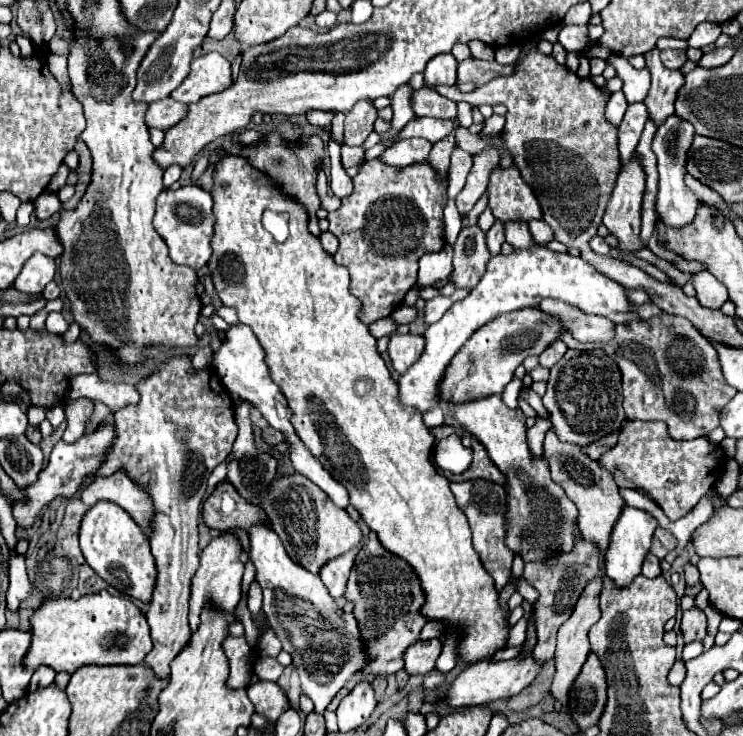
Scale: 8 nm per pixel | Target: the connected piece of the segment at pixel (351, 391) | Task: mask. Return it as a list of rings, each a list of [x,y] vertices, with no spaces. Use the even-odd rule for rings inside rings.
[[[224,156],[218,166],[216,166],[216,174],[214,174],[214,190],[212,190],[212,198],[214,198],[214,214],[216,214],[216,228],[214,228],[214,238],[212,238],[212,258],[208,262],[210,270],[212,270],[212,282],[216,286],[216,292],[220,296],[220,300],[224,302],[224,306],[230,306],[230,308],[236,308],[238,312],[238,318],[242,324],[250,326],[252,332],[256,334],[256,338],[260,340],[264,352],[266,352],[266,364],[270,368],[270,374],[272,374],[272,380],[280,386],[282,394],[286,396],[288,400],[288,406],[292,410],[292,426],[296,428],[296,434],[302,438],[302,442],[306,444],[306,448],[312,452],[312,456],[316,460],[320,460],[320,464],[332,472],[332,476],[348,490],[350,494],[350,504],[358,508],[362,520],[368,524],[368,528],[372,532],[378,534],[378,540],[382,542],[382,546],[392,552],[394,556],[400,556],[402,560],[406,560],[412,570],[416,572],[416,576],[420,576],[420,582],[424,586],[424,606],[420,608],[424,612],[424,616],[428,620],[436,620],[436,622],[446,622],[446,628],[442,632],[440,638],[446,638],[446,636],[460,636],[460,646],[456,648],[458,650],[458,658],[466,664],[472,664],[472,662],[480,662],[480,660],[492,660],[492,656],[498,652],[498,650],[504,650],[506,644],[508,644],[508,632],[510,632],[510,622],[508,622],[508,612],[500,606],[498,598],[498,590],[494,586],[494,580],[492,576],[486,572],[486,568],[482,566],[482,560],[478,556],[478,552],[472,548],[472,536],[470,536],[470,526],[468,526],[468,520],[464,516],[464,512],[458,508],[452,492],[450,492],[450,482],[436,472],[436,466],[432,462],[432,450],[434,450],[434,442],[436,438],[432,436],[432,432],[426,428],[426,424],[422,422],[422,414],[420,410],[412,408],[412,406],[404,406],[400,402],[400,396],[398,396],[398,384],[392,380],[382,356],[378,354],[376,350],[376,338],[370,334],[368,326],[360,322],[358,318],[358,310],[360,310],[360,300],[356,300],[356,296],[350,294],[350,276],[348,276],[348,270],[342,268],[342,266],[336,266],[334,264],[334,258],[322,250],[320,246],[320,240],[316,236],[312,236],[308,232],[308,214],[306,210],[292,198],[286,198],[280,190],[276,190],[276,186],[272,184],[272,180],[268,180],[268,176],[264,176],[262,172],[256,172],[256,168],[252,168],[244,158],[240,156]],[[264,210],[280,210],[280,212],[288,212],[288,226],[290,226],[290,236],[286,238],[286,242],[278,244],[272,234],[268,230],[264,230],[262,226],[262,212]],[[362,378],[370,378],[372,384],[368,384],[368,390],[366,394],[356,394],[358,388],[356,388],[356,382],[362,380]]]

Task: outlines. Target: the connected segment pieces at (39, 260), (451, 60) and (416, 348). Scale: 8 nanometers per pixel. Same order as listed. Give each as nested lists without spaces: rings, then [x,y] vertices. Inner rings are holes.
[[[34,254],[18,274],[14,288],[28,294],[42,294],[44,286],[54,278],[56,264],[44,254]]]
[[[440,54],[434,56],[426,70],[424,70],[424,80],[428,86],[438,86],[438,84],[456,84],[456,58],[452,54]]]
[[[394,332],[390,336],[390,344],[388,344],[388,356],[392,360],[392,368],[398,374],[404,374],[420,358],[422,350],[424,350],[424,338],[422,336]]]

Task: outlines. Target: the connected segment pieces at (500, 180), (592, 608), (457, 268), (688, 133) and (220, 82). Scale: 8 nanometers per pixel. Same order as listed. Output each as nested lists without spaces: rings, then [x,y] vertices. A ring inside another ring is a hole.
[[[516,166],[494,168],[488,180],[488,208],[496,220],[542,220],[542,208]]]
[[[602,578],[590,580],[584,588],[584,592],[580,594],[580,600],[572,612],[572,616],[568,618],[568,622],[562,624],[562,628],[558,630],[558,648],[556,648],[556,676],[552,682],[552,694],[556,700],[566,702],[568,700],[568,690],[572,686],[572,682],[576,680],[576,674],[580,672],[582,664],[586,662],[588,654],[590,654],[590,642],[588,642],[588,630],[600,620],[600,592],[602,592]]]
[[[478,226],[462,228],[456,244],[454,244],[454,270],[448,280],[456,288],[472,290],[480,282],[484,268],[490,260],[490,252],[486,248],[486,236]]]
[[[670,116],[656,132],[652,150],[658,156],[658,172],[660,172],[660,184],[658,184],[658,194],[656,194],[656,214],[660,222],[664,222],[666,228],[680,230],[688,224],[692,224],[696,216],[696,208],[702,202],[686,184],[684,177],[686,174],[686,160],[688,148],[694,138],[694,128],[686,120],[680,120],[678,116]]]
[[[208,52],[192,60],[192,70],[184,84],[172,92],[172,98],[182,104],[194,104],[204,96],[222,92],[232,86],[230,62],[218,52]]]

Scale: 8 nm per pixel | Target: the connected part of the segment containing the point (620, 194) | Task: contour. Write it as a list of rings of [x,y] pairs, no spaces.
[[[634,156],[634,160],[622,168],[602,220],[608,232],[618,238],[618,250],[638,252],[644,248],[644,242],[640,240],[640,206],[644,188],[644,170],[638,156]]]

